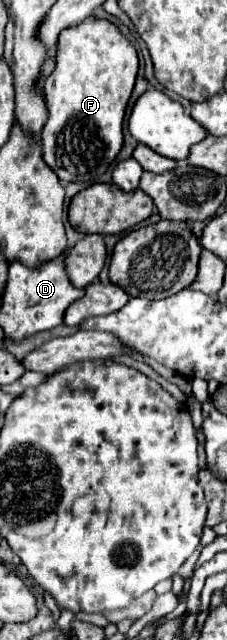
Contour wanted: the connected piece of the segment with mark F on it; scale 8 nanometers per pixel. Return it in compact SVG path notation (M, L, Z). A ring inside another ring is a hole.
M88 18L82 24L68 28L58 38L58 62L54 72L44 82L44 100L48 104L48 120L42 130L42 148L46 164L64 182L80 182L90 186L100 180L108 166L116 160L124 144L122 122L130 94L138 74L136 48L120 34L120 30L106 22Z

